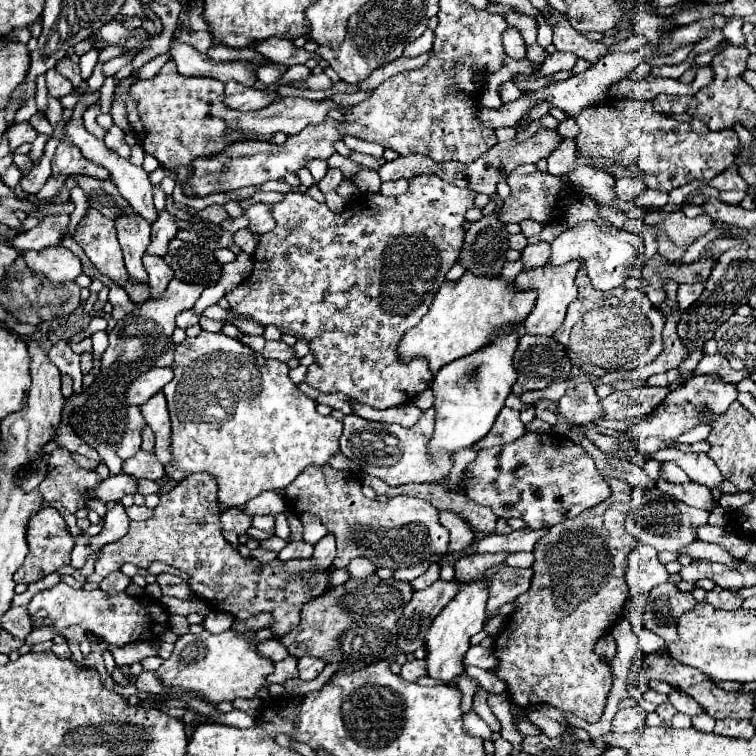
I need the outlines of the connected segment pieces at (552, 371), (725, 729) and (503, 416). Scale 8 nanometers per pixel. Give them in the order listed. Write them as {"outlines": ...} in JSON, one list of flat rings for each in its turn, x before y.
{"outlines":[[[531,334,519,338,513,366,517,370,517,382,511,388,515,396,529,390,543,390,551,382,563,382,571,370,569,356,557,340]],[[725,718,715,722,715,734,721,736,731,736,731,738,745,738,749,740,755,734,755,726,751,720,735,720,735,718]],[[503,408,489,432,489,436,485,436,483,440,479,440,475,444,475,448,491,448,491,446,499,446,499,444,507,444,513,442,517,438,521,438,525,434,525,426,519,420,519,410,513,408]]]}

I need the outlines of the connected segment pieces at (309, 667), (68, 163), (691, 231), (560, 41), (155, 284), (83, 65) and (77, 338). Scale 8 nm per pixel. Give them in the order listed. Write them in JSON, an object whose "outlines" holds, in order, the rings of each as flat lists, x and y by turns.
{"outlines":[[[305,656,299,660,299,678,301,680,313,680,317,678,325,668,325,662,313,656]],[[61,142,57,146,57,152,53,156,53,164,51,164,53,172,49,176,49,180,45,182,45,186,35,194,39,200,53,200,57,196,57,192,63,188,65,180,73,174,85,175,98,180,109,179,109,172,101,166,95,166,93,162,85,160,81,156,81,152,77,148,73,148,73,144]],[[681,210,679,212,661,212,661,214,647,214,645,222,653,228,661,228,677,246,689,246,701,234,713,228,713,220,709,216,687,218]],[[557,10,547,16,547,22,553,26,553,44,561,52,573,52,579,58,587,60,589,64,595,64,599,58,609,54,609,46,595,46,585,34,577,32,565,16,561,16]],[[145,254,143,256,143,266,149,274,149,288,151,288,151,298,159,298,167,284,173,280,173,272,171,268,163,262,161,256,153,256,153,254]],[[91,49,80,57,79,68,81,70,81,76,84,80,88,80,92,75,98,62,98,54,99,52,97,50]],[[93,317,91,319,89,326,85,330,82,330,77,334,75,334,74,336,72,336,69,339,69,341,80,342,81,340,83,340,83,338,89,337,97,331,105,330,107,328,107,325,108,325,108,322,106,321,105,318]]]}

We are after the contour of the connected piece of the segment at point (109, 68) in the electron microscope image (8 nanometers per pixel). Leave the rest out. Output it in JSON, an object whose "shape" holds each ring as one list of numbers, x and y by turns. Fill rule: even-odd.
{"shape":[[123,54,120,57,114,58,105,64,103,64,103,72,106,77,114,75,118,72,123,66,127,65,134,58,134,55]]}

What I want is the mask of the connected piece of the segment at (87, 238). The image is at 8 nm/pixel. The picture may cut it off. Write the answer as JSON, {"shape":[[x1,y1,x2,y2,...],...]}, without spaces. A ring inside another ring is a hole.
{"shape":[[89,208,83,222,77,226,75,242,85,250,85,254,101,274,119,284,127,282,127,270,123,266,123,254,113,220]]}

